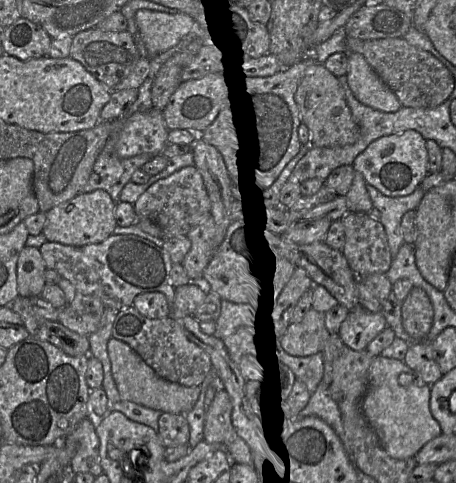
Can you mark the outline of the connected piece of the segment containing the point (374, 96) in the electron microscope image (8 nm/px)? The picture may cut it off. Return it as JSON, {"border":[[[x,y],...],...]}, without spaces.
{"border":[[[349,53],[347,79],[355,98],[375,110],[394,113],[402,104],[394,92],[379,78],[365,57]]]}

